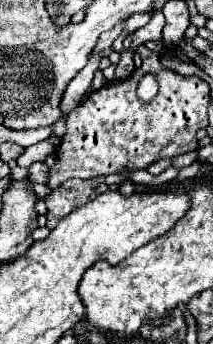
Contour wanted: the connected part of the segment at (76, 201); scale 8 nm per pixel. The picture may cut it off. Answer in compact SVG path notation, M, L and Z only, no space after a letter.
M119 174L97 176L97 178L89 178L89 180L71 178L65 184L61 184L59 188L51 190L49 196L43 198L43 202L47 206L47 228L53 230L63 216L67 216L71 210L87 204L91 192L101 182L105 182L105 184L119 184L123 180L125 180L125 176L119 176Z

